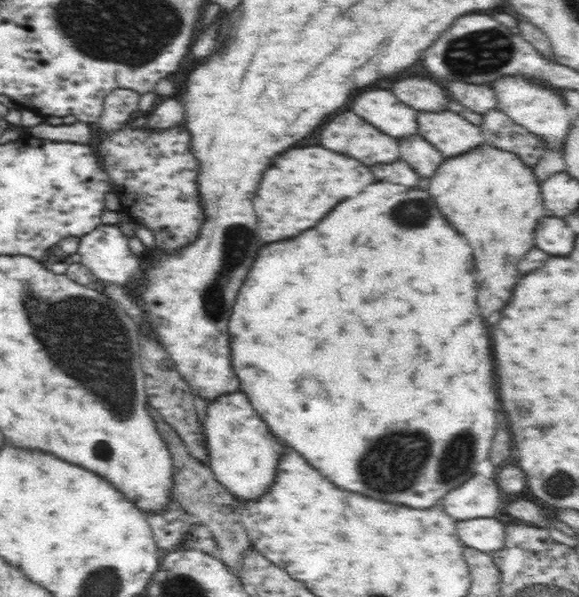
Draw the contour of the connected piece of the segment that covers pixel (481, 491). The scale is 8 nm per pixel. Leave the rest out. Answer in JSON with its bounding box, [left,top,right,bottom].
[440,473,504,521]

